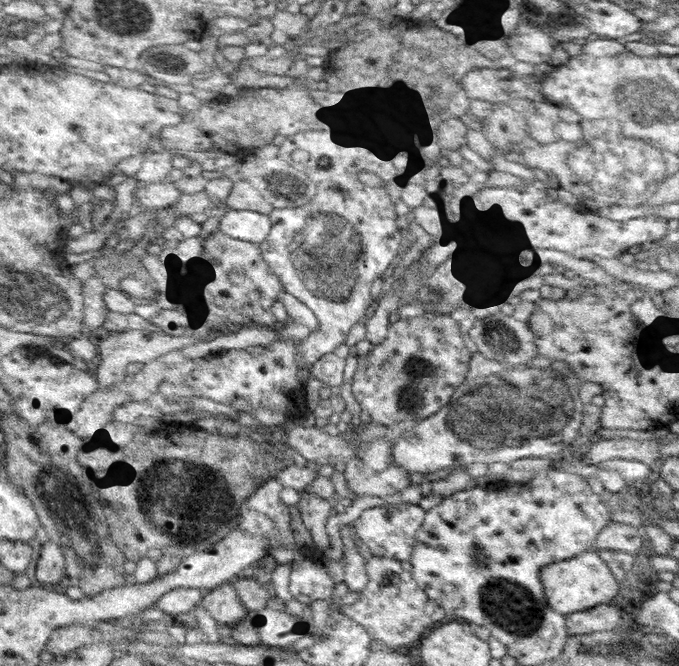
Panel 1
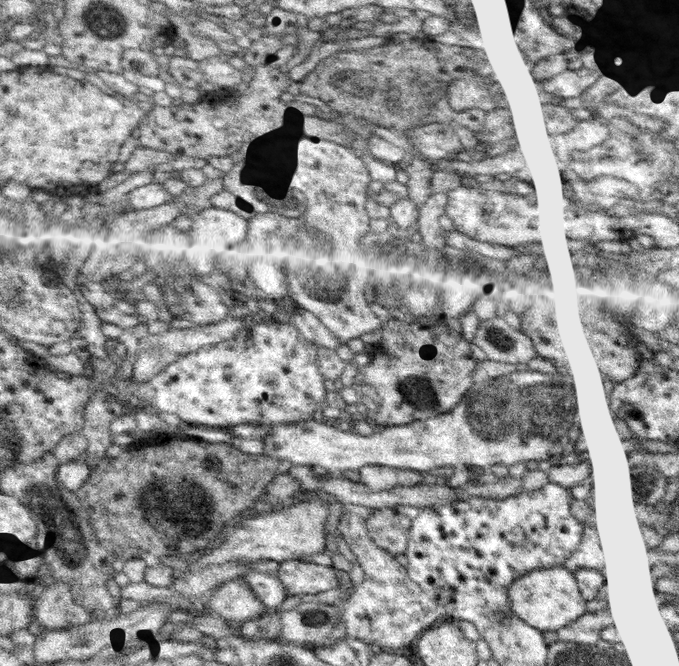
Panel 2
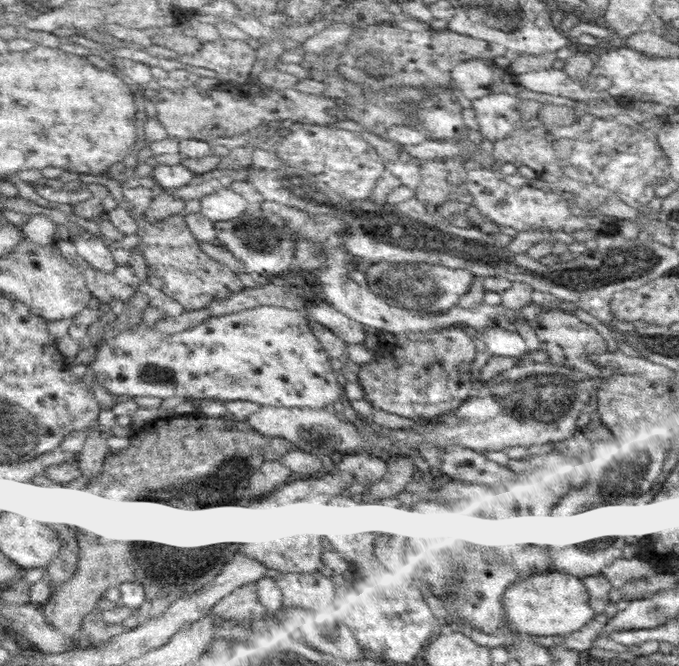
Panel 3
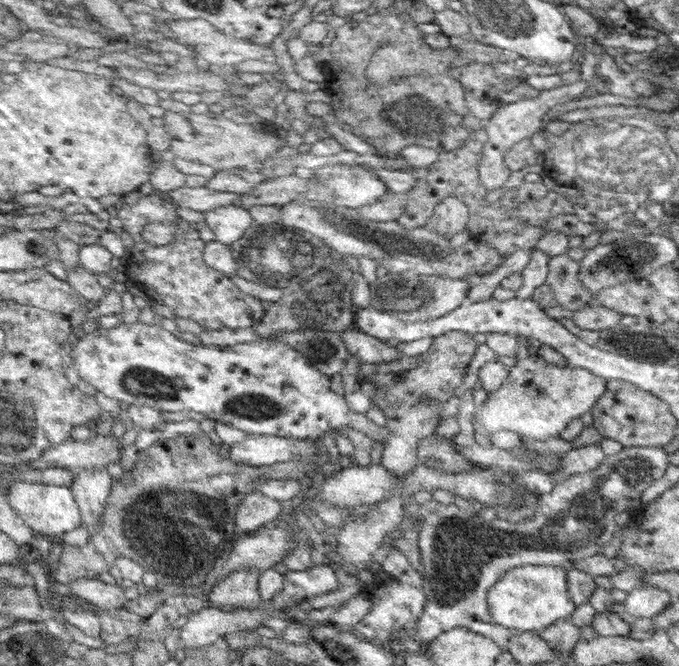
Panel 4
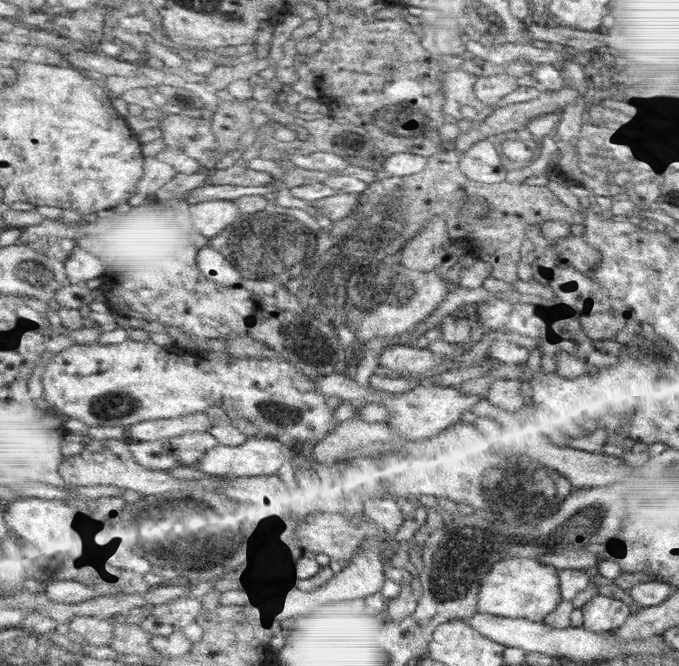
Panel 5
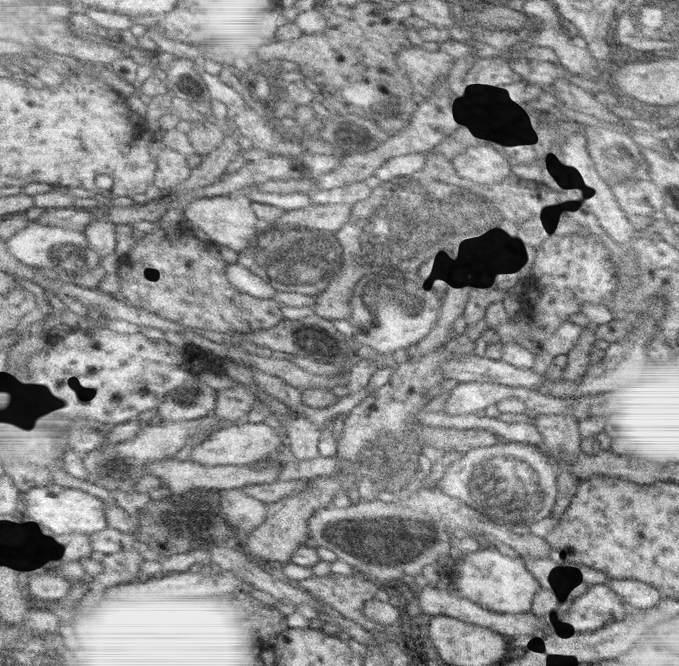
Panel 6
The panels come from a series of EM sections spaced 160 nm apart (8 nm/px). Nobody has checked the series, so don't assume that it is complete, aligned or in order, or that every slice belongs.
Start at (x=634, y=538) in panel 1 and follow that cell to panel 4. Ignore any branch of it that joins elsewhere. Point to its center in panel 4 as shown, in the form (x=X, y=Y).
(x=463, y=555)

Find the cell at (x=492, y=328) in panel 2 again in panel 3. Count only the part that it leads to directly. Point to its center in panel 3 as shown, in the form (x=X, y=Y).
(x=502, y=343)

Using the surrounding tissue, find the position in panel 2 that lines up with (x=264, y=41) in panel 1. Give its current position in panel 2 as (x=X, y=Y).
(x=228, y=44)

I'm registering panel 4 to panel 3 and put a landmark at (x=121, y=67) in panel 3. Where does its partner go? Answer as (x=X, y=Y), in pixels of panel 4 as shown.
(x=124, y=87)

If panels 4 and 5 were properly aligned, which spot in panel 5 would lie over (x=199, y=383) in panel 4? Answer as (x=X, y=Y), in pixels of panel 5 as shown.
(x=199, y=395)

